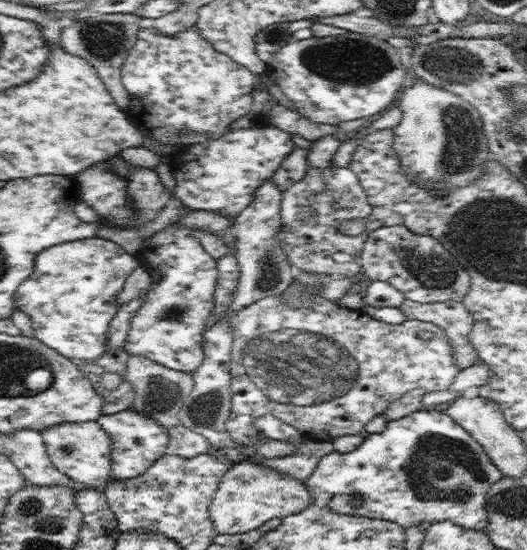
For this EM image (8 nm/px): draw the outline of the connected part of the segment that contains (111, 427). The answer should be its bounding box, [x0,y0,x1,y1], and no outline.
[96,408,169,481]

